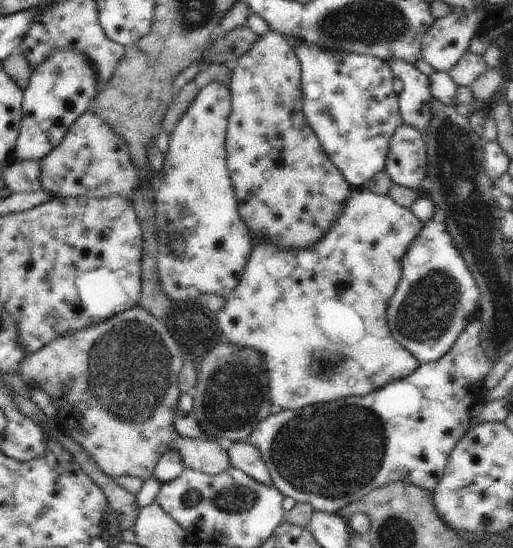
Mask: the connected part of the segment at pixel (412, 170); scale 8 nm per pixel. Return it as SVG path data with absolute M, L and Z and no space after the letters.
M401 124L390 139L385 171L395 184L421 188L428 167L425 134Z

